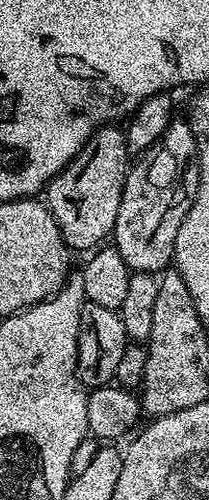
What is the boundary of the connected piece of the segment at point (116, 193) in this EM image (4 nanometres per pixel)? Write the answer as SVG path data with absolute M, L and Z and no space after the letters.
M108 124L92 132L77 156L45 187L45 205L72 251L94 251L112 237L117 224L117 208L121 208L121 192L129 169L127 136L117 127Z

